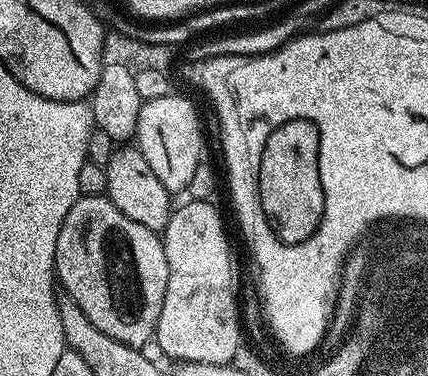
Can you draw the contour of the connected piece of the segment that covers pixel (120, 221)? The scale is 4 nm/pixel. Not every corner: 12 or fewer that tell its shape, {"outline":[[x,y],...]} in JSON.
{"outline":[[81,195],[56,275],[93,327],[153,340],[161,234]]}

